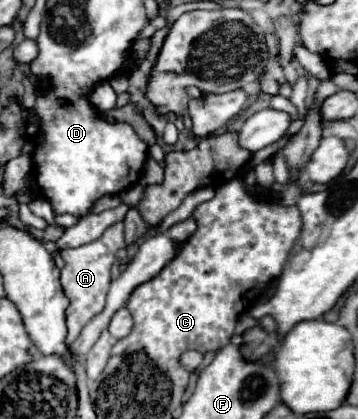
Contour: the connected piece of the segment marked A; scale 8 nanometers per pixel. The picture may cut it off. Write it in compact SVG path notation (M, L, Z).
M118 222L116 226L110 226L96 242L90 242L86 246L74 248L74 250L62 250L62 258L66 260L66 266L62 268L60 274L60 282L64 286L66 296L70 298L70 306L68 306L68 344L72 344L80 330L84 328L84 324L88 320L92 320L106 302L106 294L108 294L108 286L110 286L110 268L114 264L114 258L98 258L98 250L120 250L122 248L122 222Z

